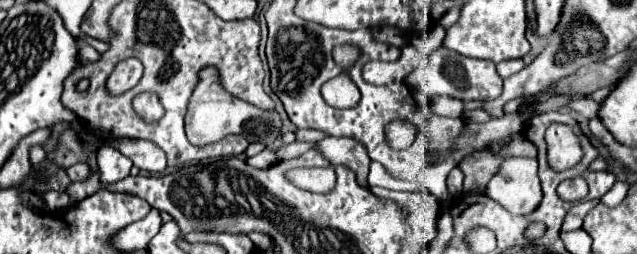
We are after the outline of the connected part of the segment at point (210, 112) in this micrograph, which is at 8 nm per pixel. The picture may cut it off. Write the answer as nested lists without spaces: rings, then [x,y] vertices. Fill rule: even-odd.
[[[207,67],[203,73],[199,73],[199,83],[191,95],[189,111],[185,117],[185,133],[193,145],[209,145],[219,139],[223,139],[229,133],[243,135],[249,143],[273,143],[281,135],[281,119],[275,111],[263,111],[249,103],[243,103],[235,97],[231,97],[221,85],[219,85],[219,73],[215,69]]]

